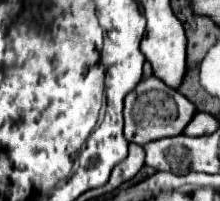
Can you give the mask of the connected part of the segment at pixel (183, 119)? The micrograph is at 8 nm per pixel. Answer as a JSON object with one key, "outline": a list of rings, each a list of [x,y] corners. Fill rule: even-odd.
{"outline":[[[150,77],[146,81],[140,81],[136,85],[136,89],[130,91],[124,99],[124,135],[128,141],[138,143],[138,145],[146,145],[146,143],[162,139],[162,137],[180,135],[184,125],[192,119],[192,113],[196,113],[196,107],[182,93],[168,87],[158,77]],[[168,97],[174,99],[174,103],[176,103],[176,117],[174,117],[174,113],[170,113],[166,109]],[[136,105],[144,105],[144,107],[136,107]]]}

